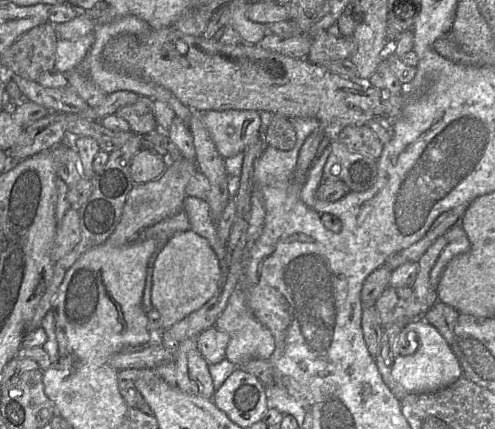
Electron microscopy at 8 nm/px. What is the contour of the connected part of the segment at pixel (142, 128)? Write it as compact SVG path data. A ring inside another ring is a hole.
M140 96L134 104L119 108L115 115L126 120L135 134L146 135L159 131L152 98Z

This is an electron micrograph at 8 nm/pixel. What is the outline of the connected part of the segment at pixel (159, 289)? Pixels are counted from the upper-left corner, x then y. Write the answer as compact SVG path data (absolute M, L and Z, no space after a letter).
M192 230L175 233L159 253L153 272L152 307L161 317L161 331L197 311L221 286L221 266L209 242Z

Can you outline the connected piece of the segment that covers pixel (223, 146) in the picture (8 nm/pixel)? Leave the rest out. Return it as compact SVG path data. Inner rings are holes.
M209 110L199 114L224 159L244 152L261 132L260 112L254 110Z

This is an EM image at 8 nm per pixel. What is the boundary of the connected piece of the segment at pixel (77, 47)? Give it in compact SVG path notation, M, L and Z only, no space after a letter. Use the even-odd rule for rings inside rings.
M94 32L74 40L58 39L54 69L67 74L79 67L87 56L94 40Z

